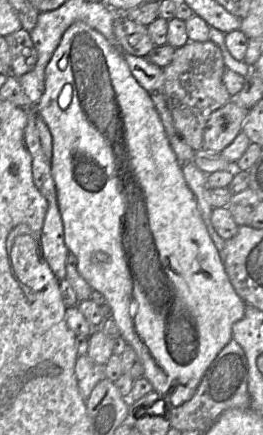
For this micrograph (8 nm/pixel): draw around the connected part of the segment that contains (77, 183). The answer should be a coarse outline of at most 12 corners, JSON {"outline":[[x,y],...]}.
{"outline":[[77,21],[31,108],[65,245],[167,403],[246,304],[152,99]]}

